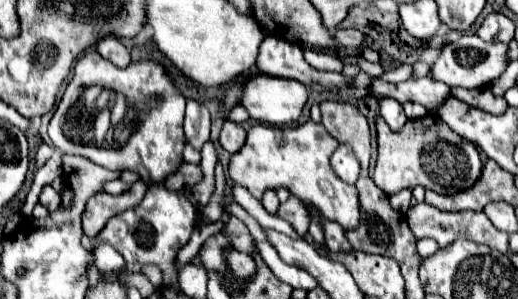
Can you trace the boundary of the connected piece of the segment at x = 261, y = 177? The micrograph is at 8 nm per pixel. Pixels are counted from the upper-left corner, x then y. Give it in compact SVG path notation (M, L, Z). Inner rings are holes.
M308 119L298 127L270 127L254 125L248 131L242 151L230 157L230 179L248 187L248 191L262 199L266 189L288 189L298 199L314 205L324 219L340 223L344 229L354 229L360 223L358 191L354 185L344 183L330 167L330 155L336 151L338 141L320 125Z

